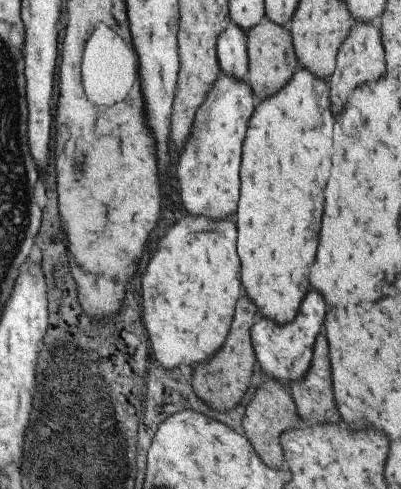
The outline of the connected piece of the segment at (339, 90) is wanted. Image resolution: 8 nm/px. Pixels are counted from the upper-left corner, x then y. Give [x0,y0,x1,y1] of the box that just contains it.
[330,24,384,114]

